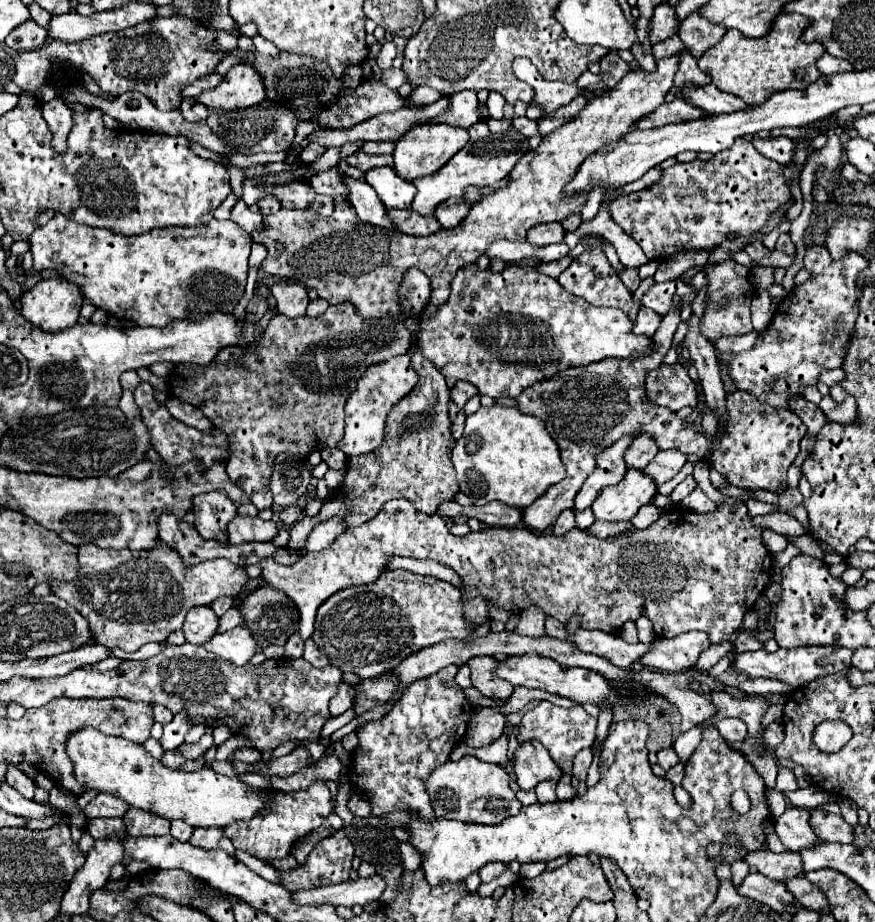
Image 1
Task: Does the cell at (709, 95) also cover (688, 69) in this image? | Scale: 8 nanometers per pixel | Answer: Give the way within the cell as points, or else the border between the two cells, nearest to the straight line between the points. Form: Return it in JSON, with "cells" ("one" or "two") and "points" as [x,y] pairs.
{"cells":"two","points":[[679,95],[681,89],[685,88],[686,86],[704,87],[705,85],[710,85],[712,82]]}

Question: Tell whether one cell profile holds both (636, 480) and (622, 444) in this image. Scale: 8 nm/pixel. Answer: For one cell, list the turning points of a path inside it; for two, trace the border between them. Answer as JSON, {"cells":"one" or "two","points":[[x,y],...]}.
{"cells":"two","points":[[592,506],[594,500],[599,496],[599,493],[605,487],[616,485],[617,483],[620,483],[623,480],[625,473],[628,471],[628,468]]}

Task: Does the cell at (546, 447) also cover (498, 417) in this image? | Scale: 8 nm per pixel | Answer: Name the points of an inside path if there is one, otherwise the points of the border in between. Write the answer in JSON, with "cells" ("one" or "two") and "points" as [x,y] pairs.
{"cells":"one","points":[[536,431]]}

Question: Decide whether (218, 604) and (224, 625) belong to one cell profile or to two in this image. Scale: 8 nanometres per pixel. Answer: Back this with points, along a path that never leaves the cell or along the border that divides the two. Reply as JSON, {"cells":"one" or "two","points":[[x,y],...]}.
{"cells":"two","points":[[219,617],[222,617],[227,611],[229,611],[229,609],[232,609],[238,603]]}

